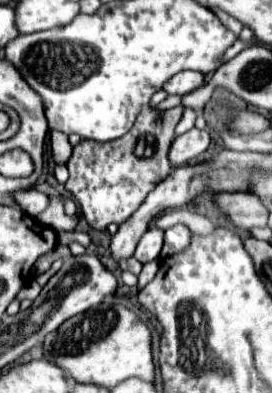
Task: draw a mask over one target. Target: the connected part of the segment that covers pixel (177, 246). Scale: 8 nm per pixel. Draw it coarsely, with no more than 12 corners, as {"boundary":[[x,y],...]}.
{"boundary":[[184,225],[166,229],[160,257],[188,247],[192,233]]}

